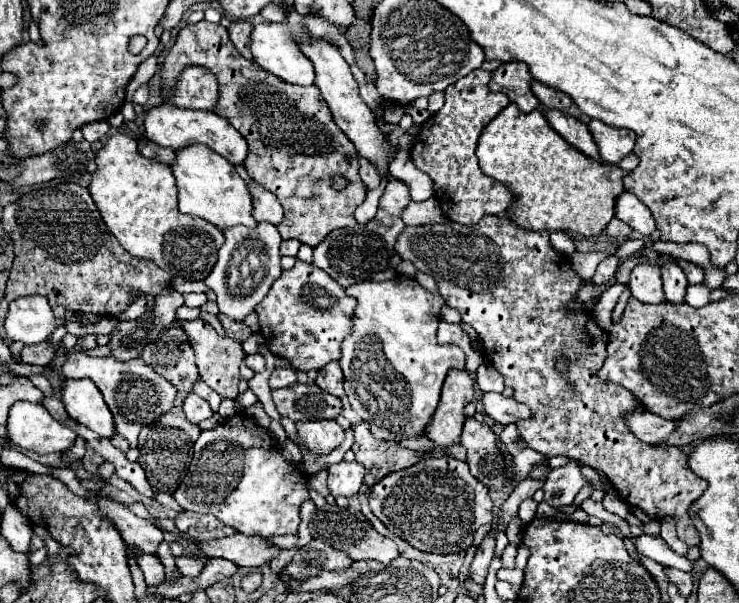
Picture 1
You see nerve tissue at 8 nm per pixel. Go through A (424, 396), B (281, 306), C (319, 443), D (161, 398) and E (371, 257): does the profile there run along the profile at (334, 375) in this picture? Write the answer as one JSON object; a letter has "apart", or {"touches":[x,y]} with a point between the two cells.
{"A":{"touches":[343,376]},"B":{"touches":[328,363]},"C":"apart","D":"apart","E":"apart"}

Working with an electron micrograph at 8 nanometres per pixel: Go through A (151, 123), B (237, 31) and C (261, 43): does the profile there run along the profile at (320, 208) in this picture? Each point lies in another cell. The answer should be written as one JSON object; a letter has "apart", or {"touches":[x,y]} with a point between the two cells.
{"A":{"touches":[237,131]},"B":{"touches":[235,47]},"C":{"touches":[278,77]}}

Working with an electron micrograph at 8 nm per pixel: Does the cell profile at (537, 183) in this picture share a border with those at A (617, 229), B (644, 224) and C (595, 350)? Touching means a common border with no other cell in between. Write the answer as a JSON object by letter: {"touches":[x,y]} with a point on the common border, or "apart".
{"A":{"touches":[609,222]},"B":{"touches":[614,202]},"C":{"touches":[525,229]}}

